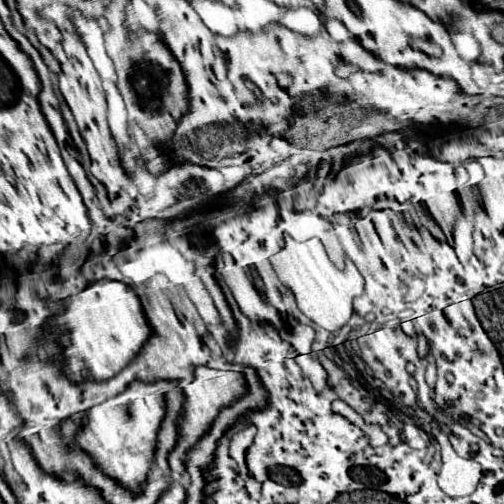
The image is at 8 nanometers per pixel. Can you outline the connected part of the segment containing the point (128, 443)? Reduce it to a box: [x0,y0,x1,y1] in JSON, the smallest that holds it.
[75,380,179,496]

